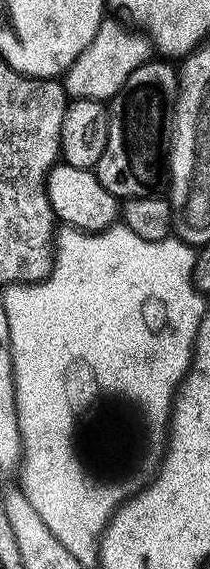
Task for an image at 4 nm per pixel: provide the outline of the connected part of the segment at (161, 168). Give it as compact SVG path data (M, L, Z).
M151 58L149 63L140 65L136 70L128 77L128 81L124 81L124 85L117 91L113 99L108 103L108 145L104 145L104 153L100 153L100 161L96 168L96 174L100 185L104 185L104 189L108 189L108 193L112 193L119 201L125 201L127 199L141 199L143 195L149 195L157 192L157 187L164 183L164 176L167 174L168 167L164 162L164 152L168 147L168 120L173 116L174 106L178 100L178 71L176 70L170 61L163 61L161 58Z

